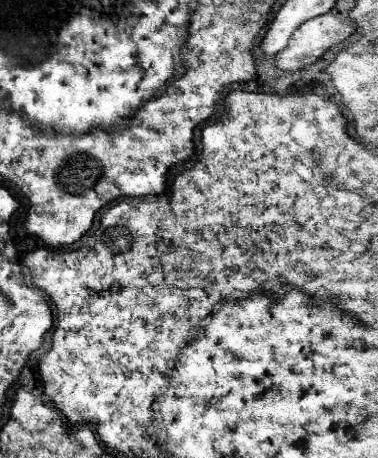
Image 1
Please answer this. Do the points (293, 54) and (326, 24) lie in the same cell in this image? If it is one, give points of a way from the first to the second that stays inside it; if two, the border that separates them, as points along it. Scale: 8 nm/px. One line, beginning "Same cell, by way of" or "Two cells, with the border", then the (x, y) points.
Same cell, by way of (307, 39)

